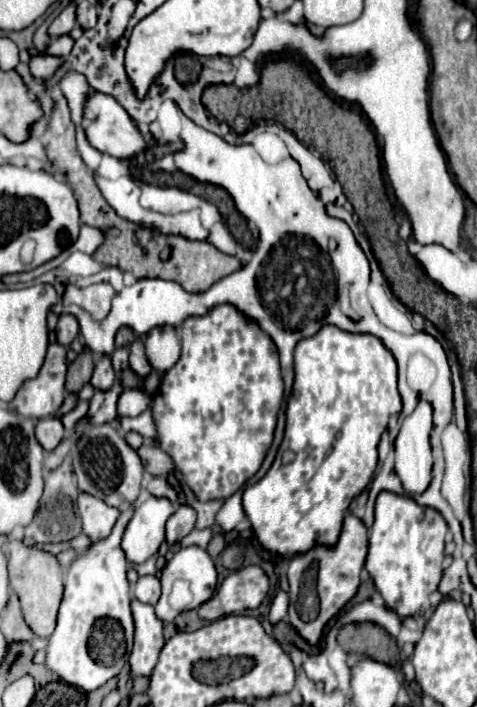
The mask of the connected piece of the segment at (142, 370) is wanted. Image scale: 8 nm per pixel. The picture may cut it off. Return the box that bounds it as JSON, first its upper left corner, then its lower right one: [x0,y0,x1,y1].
[130,339,152,377]

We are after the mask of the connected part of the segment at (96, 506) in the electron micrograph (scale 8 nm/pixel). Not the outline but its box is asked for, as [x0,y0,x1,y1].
[78,493,120,541]

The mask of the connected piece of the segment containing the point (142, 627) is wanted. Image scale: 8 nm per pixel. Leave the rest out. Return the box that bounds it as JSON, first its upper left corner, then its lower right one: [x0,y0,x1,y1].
[130,599,164,677]

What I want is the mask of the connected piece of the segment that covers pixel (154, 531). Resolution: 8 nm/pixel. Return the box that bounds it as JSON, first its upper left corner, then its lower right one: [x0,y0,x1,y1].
[122,487,176,565]

